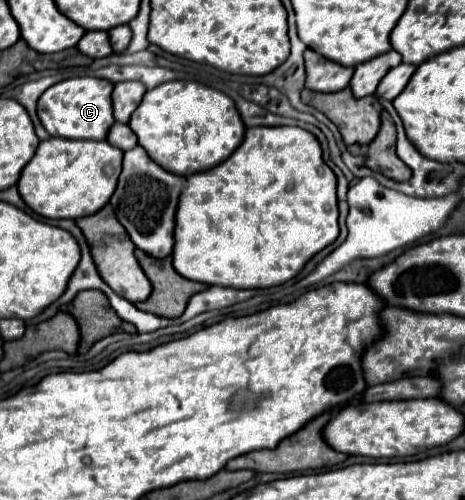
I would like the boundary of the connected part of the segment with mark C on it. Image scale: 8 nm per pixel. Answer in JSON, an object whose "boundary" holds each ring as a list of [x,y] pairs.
{"boundary":[[[70,77],[48,87],[38,99],[38,117],[44,129],[52,137],[66,139],[106,139],[108,129],[114,123],[112,115],[112,93],[114,85],[98,77]]]}

